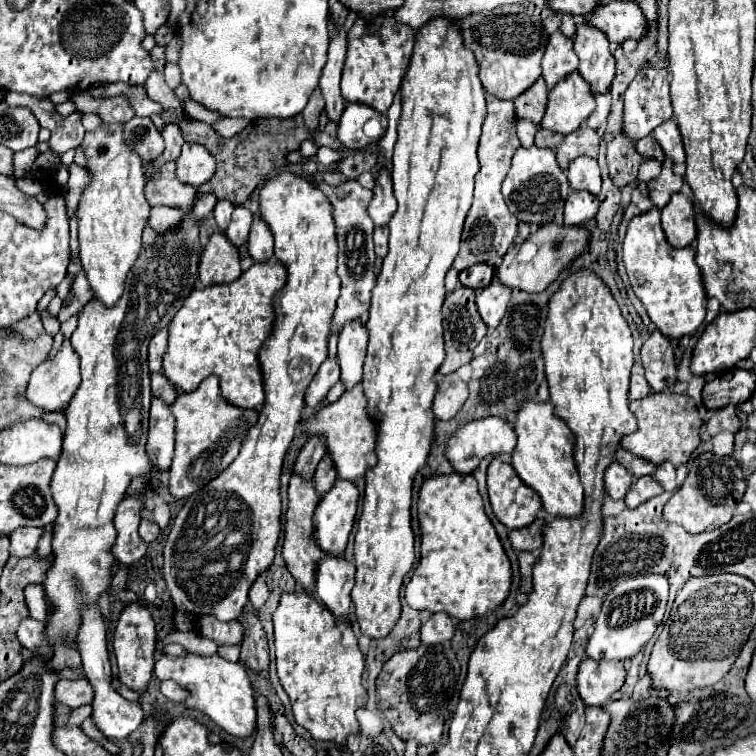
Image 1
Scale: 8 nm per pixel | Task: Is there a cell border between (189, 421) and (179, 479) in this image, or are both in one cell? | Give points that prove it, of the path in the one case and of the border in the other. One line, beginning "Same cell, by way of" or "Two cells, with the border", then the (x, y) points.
Same cell, by way of (180, 450)

